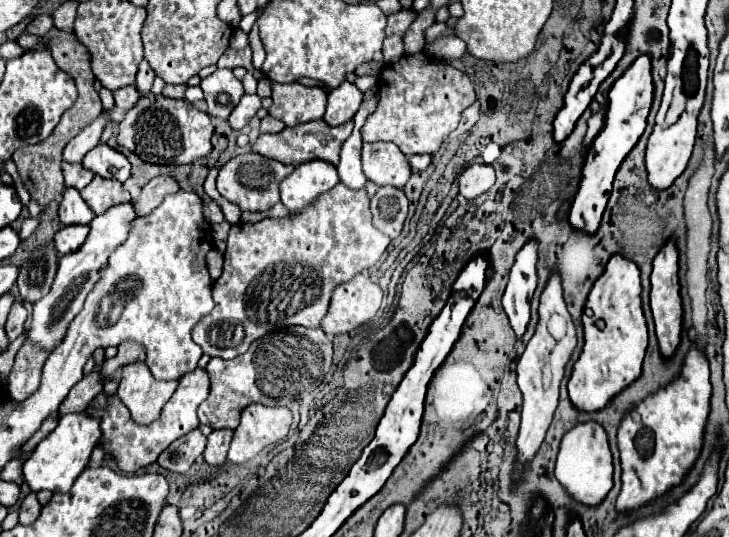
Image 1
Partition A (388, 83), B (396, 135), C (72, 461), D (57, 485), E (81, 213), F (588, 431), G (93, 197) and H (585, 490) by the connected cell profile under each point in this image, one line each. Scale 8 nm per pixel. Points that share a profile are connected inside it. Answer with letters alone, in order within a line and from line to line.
A B
C D
E
F H
G

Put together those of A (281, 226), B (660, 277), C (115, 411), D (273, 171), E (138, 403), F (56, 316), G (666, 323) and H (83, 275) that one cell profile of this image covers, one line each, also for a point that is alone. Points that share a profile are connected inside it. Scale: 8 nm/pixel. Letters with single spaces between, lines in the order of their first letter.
A
B G
C
D
E
F H

